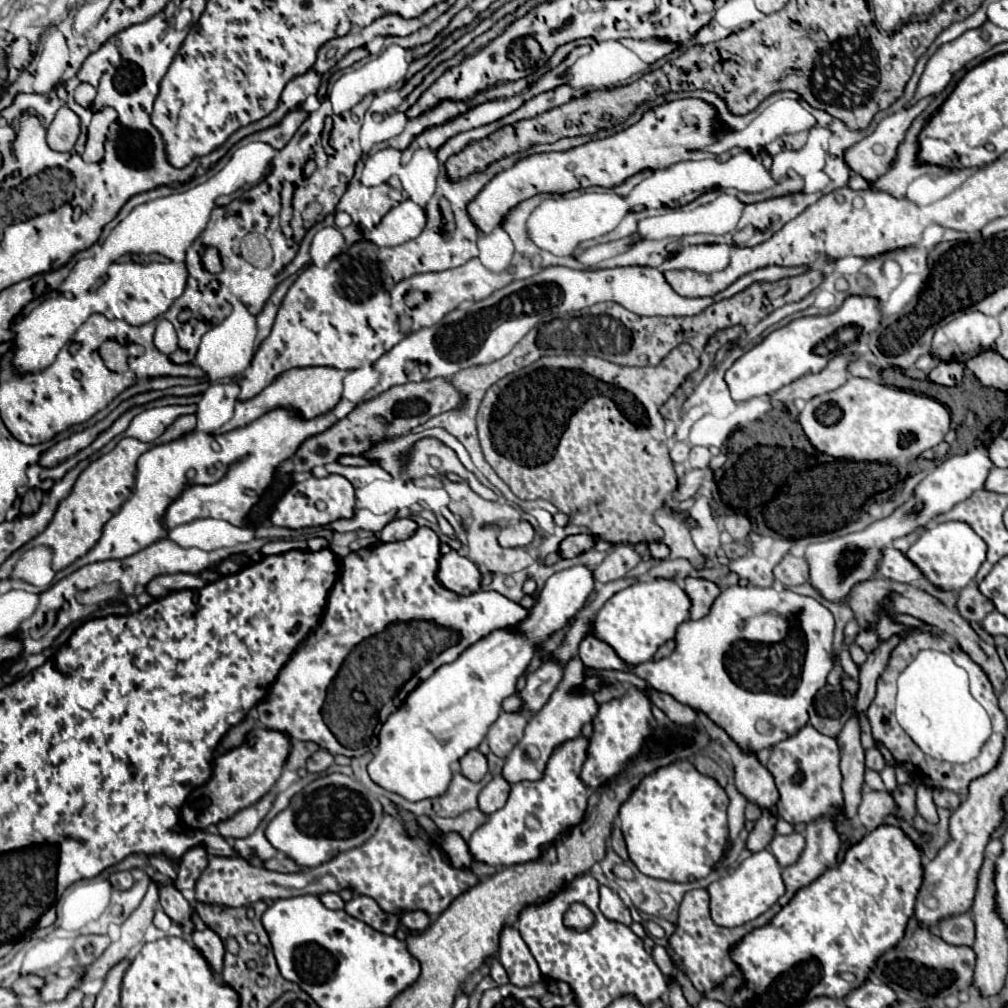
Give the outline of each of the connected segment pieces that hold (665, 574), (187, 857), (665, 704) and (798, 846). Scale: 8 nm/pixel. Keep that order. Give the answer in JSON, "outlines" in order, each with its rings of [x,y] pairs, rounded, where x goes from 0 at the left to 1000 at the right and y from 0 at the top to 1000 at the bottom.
{"outlines":[[[[658,555],[658,557],[652,557],[650,563],[646,563],[644,572],[658,572],[658,574],[676,576],[686,568],[688,568],[688,561],[682,555]]],[[[191,840],[188,842],[176,858],[176,868],[172,872],[172,880],[178,884],[189,884],[193,880],[195,870],[199,868],[201,860],[205,858],[205,846],[201,840]]],[[[644,684],[644,693],[660,705],[660,709],[672,717],[672,719],[680,719],[680,721],[689,721],[689,715],[691,715],[691,707],[682,701],[682,699],[676,699],[674,695],[666,693],[666,689],[658,689],[658,688],[652,688],[648,684]]],[[[793,826],[769,828],[765,832],[765,846],[771,850],[775,860],[781,860],[781,858],[789,856],[793,852],[797,840],[799,840],[799,832]]]]}

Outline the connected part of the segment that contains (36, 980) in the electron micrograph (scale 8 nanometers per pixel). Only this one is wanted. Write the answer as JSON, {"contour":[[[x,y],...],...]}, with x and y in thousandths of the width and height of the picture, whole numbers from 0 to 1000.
{"contour":[[[23,967],[23,969],[19,969],[19,971],[13,975],[11,981],[13,981],[19,989],[23,989],[23,987],[33,989],[33,987],[39,985],[39,981],[43,979],[44,975],[44,972],[37,967]]]}

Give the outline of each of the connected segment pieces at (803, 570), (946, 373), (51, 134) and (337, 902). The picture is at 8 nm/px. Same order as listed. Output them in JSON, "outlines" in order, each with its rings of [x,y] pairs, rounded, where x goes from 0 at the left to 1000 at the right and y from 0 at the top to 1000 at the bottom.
{"outlines":[[[[781,549],[767,568],[769,568],[769,574],[781,582],[795,580],[795,578],[801,578],[803,574],[803,561],[797,553],[789,553]]],[[[932,360],[924,370],[922,370],[922,378],[930,380],[930,382],[938,382],[938,384],[947,384],[953,378],[953,370],[955,370],[957,362],[955,360]]],[[[61,106],[53,122],[47,126],[47,144],[55,150],[70,150],[74,146],[76,136],[78,136],[78,116],[70,108]]],[[[320,886],[316,892],[324,902],[340,902],[340,892],[334,886]]]]}

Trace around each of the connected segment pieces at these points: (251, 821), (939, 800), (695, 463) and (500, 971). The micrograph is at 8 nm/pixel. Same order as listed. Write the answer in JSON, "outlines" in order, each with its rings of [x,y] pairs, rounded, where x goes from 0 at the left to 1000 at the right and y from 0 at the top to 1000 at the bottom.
{"outlines":[[[[265,787],[265,789],[263,789],[259,795],[255,795],[253,799],[235,805],[229,813],[223,813],[221,816],[215,816],[217,828],[221,828],[223,832],[225,832],[225,830],[239,832],[239,830],[249,828],[249,826],[257,820],[257,814],[259,814],[259,813],[265,809],[265,805],[269,803],[271,793],[273,793],[273,789],[271,789],[271,787]]],[[[926,783],[926,795],[930,801],[938,801],[938,803],[945,805],[951,801],[953,791],[945,785],[939,785],[939,783]]],[[[688,443],[686,445],[684,461],[688,465],[699,465],[699,463],[703,463],[703,457],[705,457],[705,449],[701,443]]],[[[489,947],[489,949],[485,951],[485,959],[487,959],[487,969],[491,971],[491,975],[493,975],[493,977],[501,977],[501,975],[505,975],[503,963],[501,963],[501,961],[499,961],[499,957],[495,955],[493,947]]]]}

